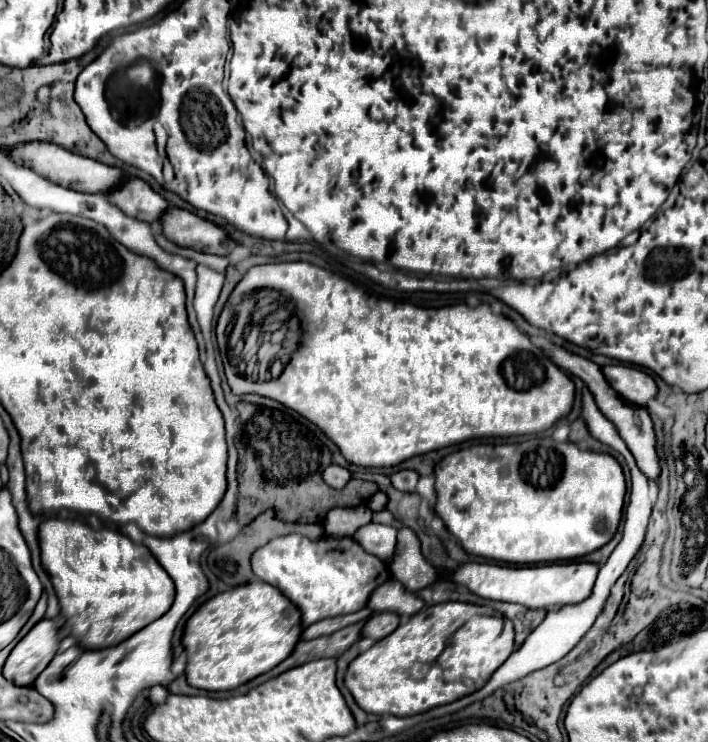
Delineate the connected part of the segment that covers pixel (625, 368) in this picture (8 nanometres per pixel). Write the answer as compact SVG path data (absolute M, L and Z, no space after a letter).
M615 363L602 367L602 373L610 387L624 399L630 401L632 405L644 407L650 399L656 397L658 389L654 379L640 371L632 365L623 365L624 363Z

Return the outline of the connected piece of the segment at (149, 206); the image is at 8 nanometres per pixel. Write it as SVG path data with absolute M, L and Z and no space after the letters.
M130 177L124 181L124 185L112 193L108 193L108 199L126 215L138 219L138 209L140 209L140 221L146 223L160 223L164 213L170 209L170 203L160 197L158 193L152 191L148 183L142 179Z

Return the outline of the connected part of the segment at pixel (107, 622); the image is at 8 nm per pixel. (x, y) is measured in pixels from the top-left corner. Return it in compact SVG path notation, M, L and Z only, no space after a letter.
M46 519L38 527L40 561L50 575L52 587L60 603L60 615L66 617L66 625L72 629L78 645L84 649L104 649L118 645L132 633L140 631L154 619L162 617L174 601L174 583L160 563L152 557L144 545L130 541L124 533L112 529L94 531L86 523L72 519Z

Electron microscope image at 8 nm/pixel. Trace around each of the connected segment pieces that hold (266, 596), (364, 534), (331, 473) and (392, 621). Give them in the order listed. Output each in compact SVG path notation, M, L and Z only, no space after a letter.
M258 579L218 593L204 601L186 621L182 645L186 651L186 681L196 689L236 689L268 673L296 647L302 633L300 611L282 593Z
M368 523L354 533L354 541L360 541L366 553L380 557L384 563L390 563L396 553L396 529L388 525Z
M330 465L326 467L324 471L324 481L334 487L334 489L342 489L350 479L350 471L344 469L344 467L338 467L338 465Z
M372 613L372 617L364 623L360 635L380 641L386 635L390 635L398 627L398 623L400 623L400 619L396 613Z

